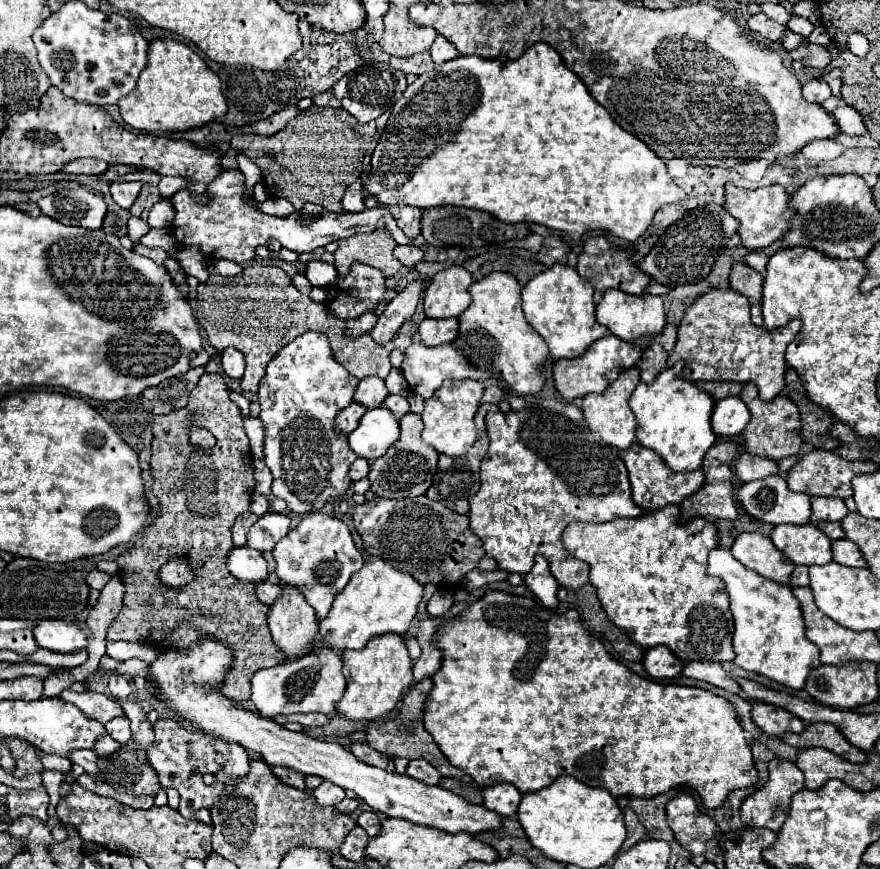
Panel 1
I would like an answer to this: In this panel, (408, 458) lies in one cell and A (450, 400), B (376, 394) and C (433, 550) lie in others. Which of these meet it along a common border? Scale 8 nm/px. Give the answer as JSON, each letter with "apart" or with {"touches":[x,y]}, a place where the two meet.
{"A":{"touches":[423,440]},"B":"apart","C":{"touches":[401,499]}}

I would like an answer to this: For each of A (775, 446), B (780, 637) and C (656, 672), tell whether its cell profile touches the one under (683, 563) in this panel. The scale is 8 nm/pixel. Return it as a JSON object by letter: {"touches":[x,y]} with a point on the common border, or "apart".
{"A":"apart","B":{"touches":[728,600]},"C":{"touches":[670,650]}}

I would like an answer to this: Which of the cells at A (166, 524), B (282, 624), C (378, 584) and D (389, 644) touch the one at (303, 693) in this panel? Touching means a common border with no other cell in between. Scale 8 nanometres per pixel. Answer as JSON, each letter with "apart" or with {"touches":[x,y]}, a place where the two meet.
{"A":{"touches":[255,672]},"B":{"touches":[300,657]},"C":{"touches":[332,650]},"D":{"touches":[345,684]}}

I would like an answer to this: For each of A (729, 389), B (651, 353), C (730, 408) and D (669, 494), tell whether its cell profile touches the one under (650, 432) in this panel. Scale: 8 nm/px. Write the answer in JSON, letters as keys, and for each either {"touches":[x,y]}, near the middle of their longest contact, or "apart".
{"A":{"touches":[704,391]},"B":{"touches":[654,377]},"C":{"touches":[710,420]},"D":{"touches":[664,461]}}

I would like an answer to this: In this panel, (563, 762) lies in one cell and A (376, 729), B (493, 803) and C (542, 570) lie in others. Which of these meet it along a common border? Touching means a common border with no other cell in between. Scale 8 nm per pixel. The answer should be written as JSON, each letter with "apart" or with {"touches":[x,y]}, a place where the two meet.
{"A":{"touches":[436,742]},"B":{"touches":[506,782]},"C":{"touches":[543,604]}}

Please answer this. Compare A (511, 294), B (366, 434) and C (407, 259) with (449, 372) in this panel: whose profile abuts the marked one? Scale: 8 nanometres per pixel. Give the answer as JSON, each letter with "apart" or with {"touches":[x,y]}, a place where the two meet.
{"A":{"touches":[478,368]},"B":"apart","C":"apart"}

